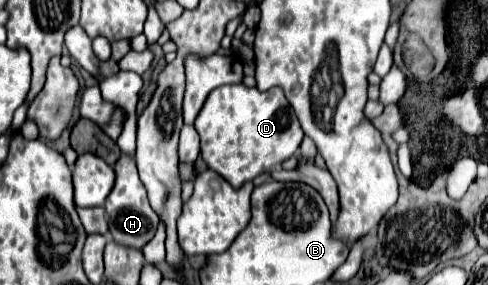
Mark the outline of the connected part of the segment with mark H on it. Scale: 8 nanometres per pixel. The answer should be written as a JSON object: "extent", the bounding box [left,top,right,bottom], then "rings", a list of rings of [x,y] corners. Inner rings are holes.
{"extent":[105,155,159,249],"rings":[[[121,155],[121,159],[115,163],[115,173],[117,173],[115,187],[113,187],[113,191],[111,191],[111,195],[107,197],[107,203],[105,203],[107,221],[109,221],[109,235],[121,245],[129,245],[129,247],[141,249],[155,235],[157,225],[159,225],[159,217],[155,215],[153,207],[149,205],[147,189],[143,187],[141,179],[137,175],[135,161],[129,159],[127,155]]]}

